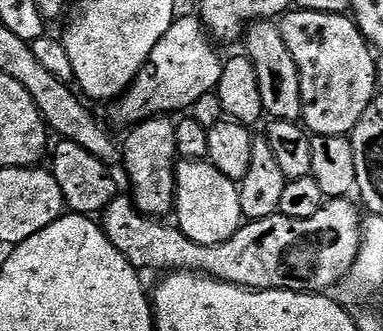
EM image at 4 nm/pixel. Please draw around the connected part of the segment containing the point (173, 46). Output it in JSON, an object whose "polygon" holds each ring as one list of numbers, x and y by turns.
{"polygon":[[177,17,170,32,166,32,166,36,154,44,154,52,150,52,146,64,131,86,115,99,111,107,113,116,125,122,125,127,131,128,151,118,176,116,191,111,193,104,202,100,202,96,213,93,222,80,224,62,215,48,213,39,206,33,199,17]]}

